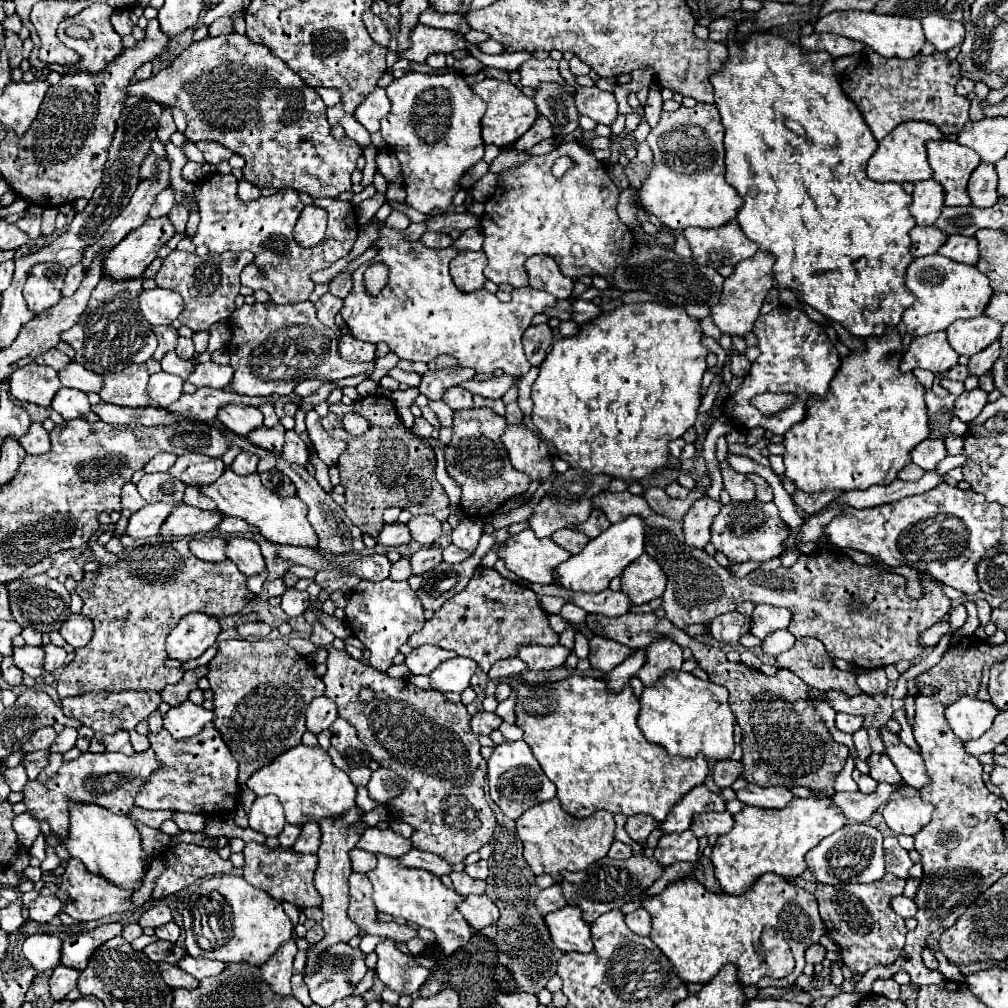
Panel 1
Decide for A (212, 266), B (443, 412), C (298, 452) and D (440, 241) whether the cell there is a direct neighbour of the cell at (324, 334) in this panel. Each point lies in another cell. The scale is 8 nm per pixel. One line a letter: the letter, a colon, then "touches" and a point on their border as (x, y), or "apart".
A: touches (230, 315)
B: apart
C: apart
D: apart

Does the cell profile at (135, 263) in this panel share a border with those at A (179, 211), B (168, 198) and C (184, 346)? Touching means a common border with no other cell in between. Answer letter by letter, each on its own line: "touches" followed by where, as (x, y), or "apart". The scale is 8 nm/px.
A: touches (171, 222)
B: touches (157, 217)
C: apart

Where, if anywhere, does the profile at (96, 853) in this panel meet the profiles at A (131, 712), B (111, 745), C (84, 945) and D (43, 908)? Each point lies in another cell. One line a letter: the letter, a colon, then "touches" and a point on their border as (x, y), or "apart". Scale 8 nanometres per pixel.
A: apart
B: apart
C: apart
D: apart

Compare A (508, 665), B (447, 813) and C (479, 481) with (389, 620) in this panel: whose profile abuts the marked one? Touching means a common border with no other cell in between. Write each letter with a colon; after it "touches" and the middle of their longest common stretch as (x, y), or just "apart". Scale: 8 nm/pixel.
A: apart
B: touches (377, 669)
C: apart

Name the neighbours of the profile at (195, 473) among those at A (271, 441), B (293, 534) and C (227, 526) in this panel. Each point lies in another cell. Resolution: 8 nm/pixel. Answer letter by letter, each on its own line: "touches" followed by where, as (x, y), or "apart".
A: apart
B: touches (214, 480)
C: apart

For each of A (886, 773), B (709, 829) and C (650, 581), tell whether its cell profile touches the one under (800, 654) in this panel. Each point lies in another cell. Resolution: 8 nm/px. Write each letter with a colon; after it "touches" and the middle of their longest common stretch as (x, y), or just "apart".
A: apart
B: apart
C: apart

